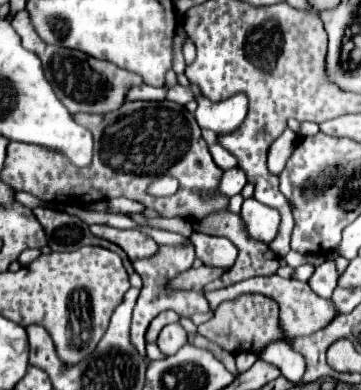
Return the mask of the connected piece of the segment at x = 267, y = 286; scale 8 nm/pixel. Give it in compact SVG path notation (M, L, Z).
M256 276L256 278L248 278L242 280L238 284L232 284L228 288L222 290L214 290L214 292L204 292L208 304L212 310L218 308L218 304L226 302L226 300L236 300L242 294L262 294L268 296L272 300L278 302L280 306L280 324L284 328L286 334L290 336L308 336L314 334L318 330L322 330L324 326L328 326L340 312L334 306L332 300L320 298L316 292L312 292L312 288L308 286L308 282L298 282L298 280L284 280L280 276Z

